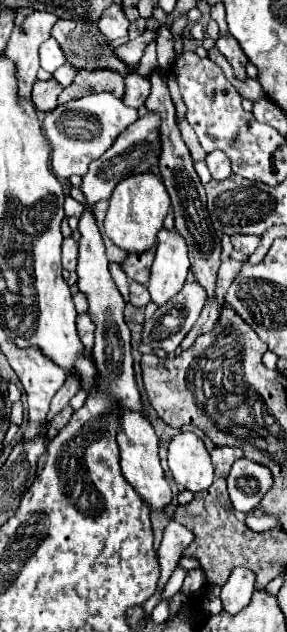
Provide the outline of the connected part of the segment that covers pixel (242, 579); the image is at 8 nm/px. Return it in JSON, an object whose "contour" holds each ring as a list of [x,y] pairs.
{"contour":[[[236,567],[222,587],[220,601],[226,613],[236,615],[240,609],[244,609],[254,593],[254,573],[244,567]]]}

